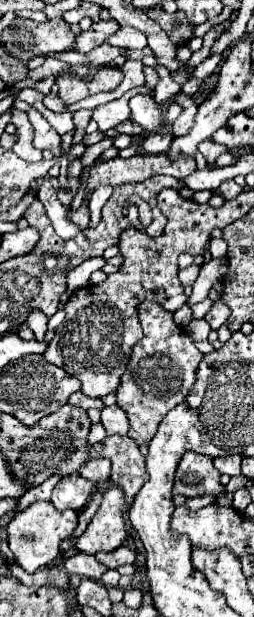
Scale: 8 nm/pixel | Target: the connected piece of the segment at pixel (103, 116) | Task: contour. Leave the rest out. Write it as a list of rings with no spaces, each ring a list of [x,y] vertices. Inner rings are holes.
[[[145,86],[133,88],[126,92],[120,100],[114,100],[114,102],[108,102],[104,106],[98,106],[92,114],[92,118],[96,120],[98,124],[98,130],[106,132],[118,124],[122,124],[124,120],[128,120],[130,116],[130,109],[128,106],[129,99],[136,94],[148,94],[153,96],[153,92],[150,92]]]

